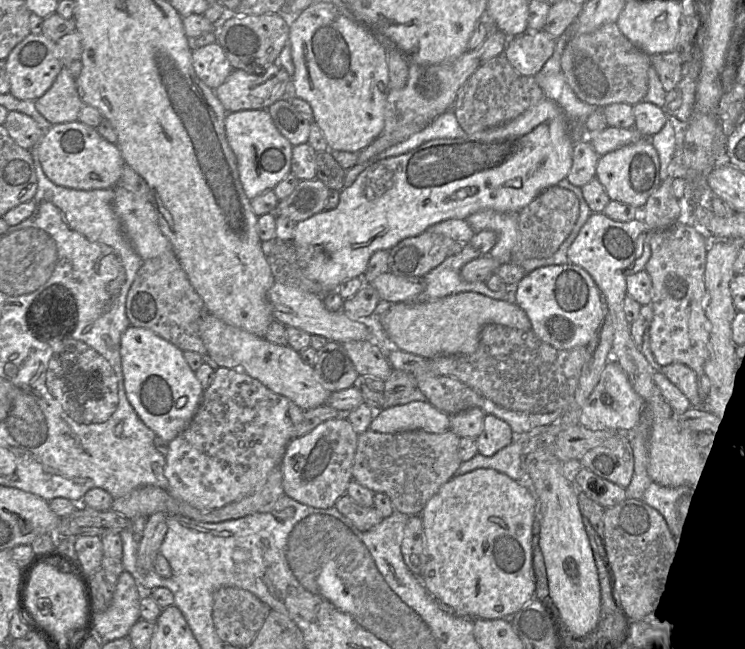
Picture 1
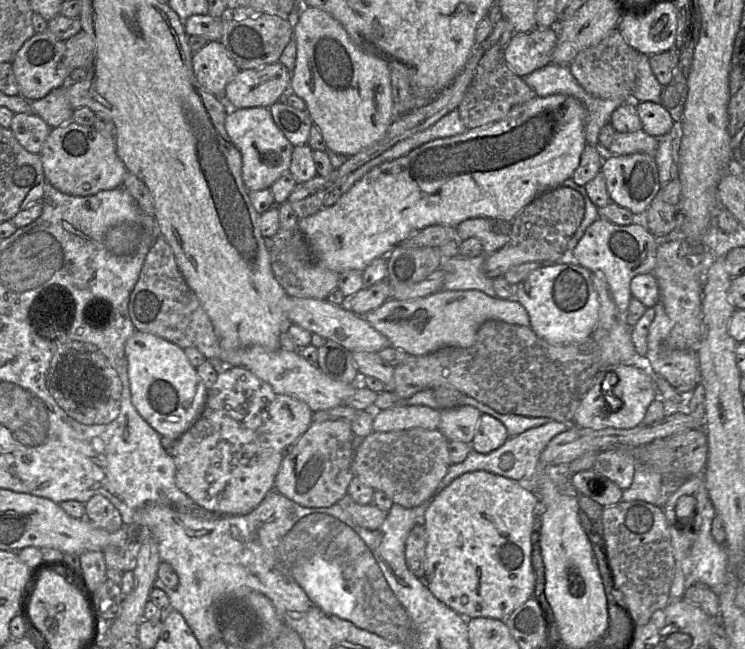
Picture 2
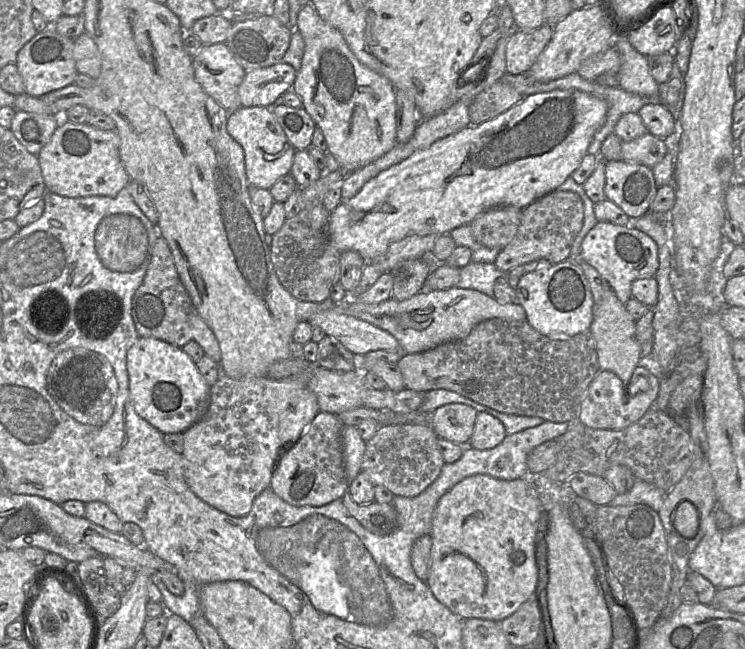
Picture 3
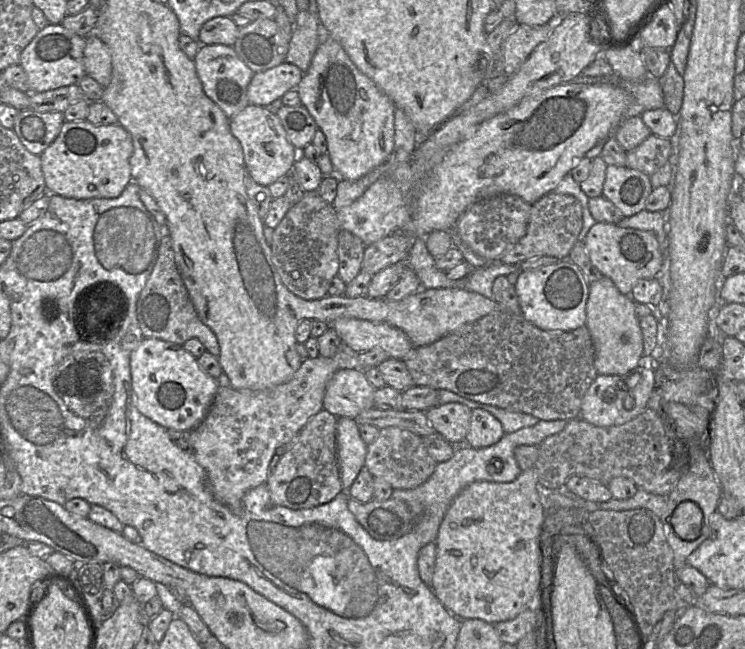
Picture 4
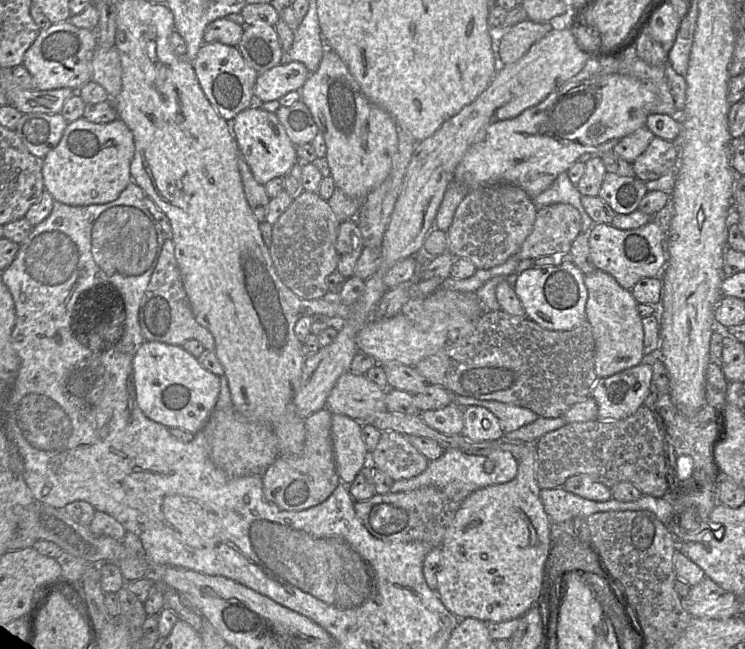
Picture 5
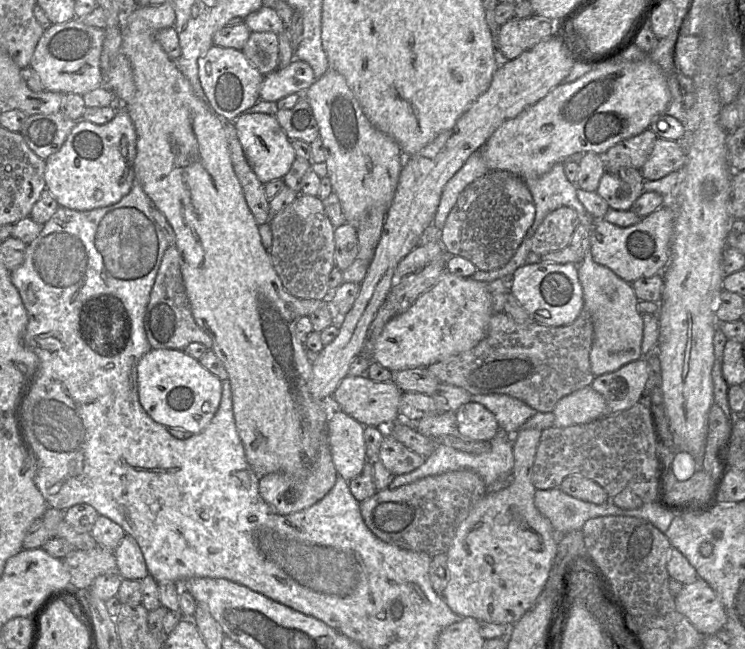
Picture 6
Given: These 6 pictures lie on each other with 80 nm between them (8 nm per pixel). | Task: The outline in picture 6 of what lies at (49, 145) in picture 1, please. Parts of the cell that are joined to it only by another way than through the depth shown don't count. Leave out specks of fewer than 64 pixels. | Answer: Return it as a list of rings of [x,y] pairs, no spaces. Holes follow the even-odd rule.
[[[115,99],[115,107],[115,117],[106,124],[79,120],[61,149],[46,160],[46,188],[59,206],[88,211],[116,204],[130,192],[137,134],[125,106]]]

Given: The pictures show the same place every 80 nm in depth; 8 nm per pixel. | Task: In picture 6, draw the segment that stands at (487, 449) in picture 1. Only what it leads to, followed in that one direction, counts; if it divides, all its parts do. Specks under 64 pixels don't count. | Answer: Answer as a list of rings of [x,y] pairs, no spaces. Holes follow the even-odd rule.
[[[476,402],[462,405],[456,411],[456,417],[458,432],[464,439],[490,441],[499,430],[494,414]]]

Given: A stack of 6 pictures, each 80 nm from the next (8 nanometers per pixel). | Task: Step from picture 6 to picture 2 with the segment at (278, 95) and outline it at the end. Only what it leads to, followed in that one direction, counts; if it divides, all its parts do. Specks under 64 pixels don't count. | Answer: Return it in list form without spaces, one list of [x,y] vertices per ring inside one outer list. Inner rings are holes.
[[[276,62],[258,69],[240,70],[227,84],[224,92],[225,102],[231,108],[270,107],[290,87],[291,71],[282,63]]]

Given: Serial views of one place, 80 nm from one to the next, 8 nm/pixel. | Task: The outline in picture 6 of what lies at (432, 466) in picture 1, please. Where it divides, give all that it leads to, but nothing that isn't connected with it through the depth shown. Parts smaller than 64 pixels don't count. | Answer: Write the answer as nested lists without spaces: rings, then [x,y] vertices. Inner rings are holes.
[[[385,432],[379,451],[379,460],[386,469],[397,476],[417,469],[426,458],[410,450],[391,434]]]

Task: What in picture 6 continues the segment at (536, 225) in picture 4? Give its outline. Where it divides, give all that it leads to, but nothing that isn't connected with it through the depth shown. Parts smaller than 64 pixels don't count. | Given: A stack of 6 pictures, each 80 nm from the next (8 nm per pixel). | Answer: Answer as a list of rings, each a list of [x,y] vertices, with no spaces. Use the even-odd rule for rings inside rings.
[[[563,206],[553,210],[534,233],[531,252],[541,256],[570,246],[573,232],[579,223],[574,209]]]

